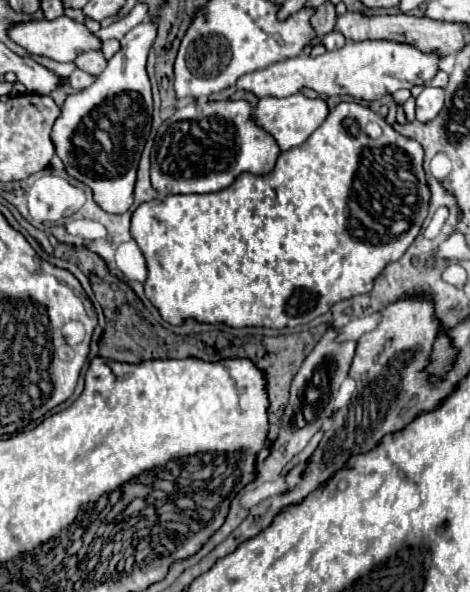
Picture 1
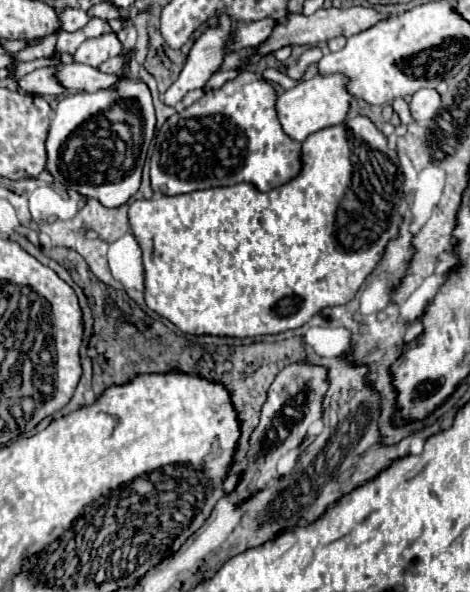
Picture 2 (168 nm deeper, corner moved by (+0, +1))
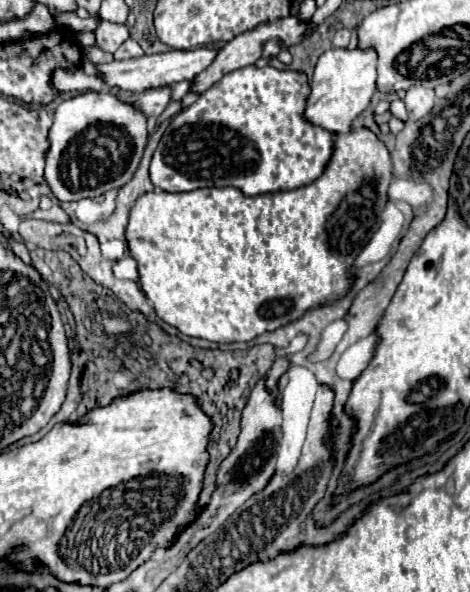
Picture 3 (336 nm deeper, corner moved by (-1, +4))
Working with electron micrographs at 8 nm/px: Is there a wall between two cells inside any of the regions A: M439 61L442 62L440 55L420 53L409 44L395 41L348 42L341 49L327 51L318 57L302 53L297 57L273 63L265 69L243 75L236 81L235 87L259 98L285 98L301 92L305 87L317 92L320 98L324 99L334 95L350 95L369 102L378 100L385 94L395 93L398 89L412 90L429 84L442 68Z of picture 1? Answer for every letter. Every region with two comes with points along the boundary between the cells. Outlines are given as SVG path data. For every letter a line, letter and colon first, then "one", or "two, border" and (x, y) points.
A: one

